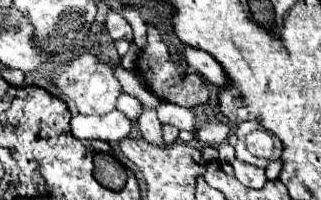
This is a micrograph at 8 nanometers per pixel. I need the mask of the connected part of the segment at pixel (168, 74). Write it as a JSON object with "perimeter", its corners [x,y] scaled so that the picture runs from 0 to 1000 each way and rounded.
{"perimeter":[[[461,125],[461,225],[449,235],[424,335],[436,345],[442,385],[474,425],[474,445],[492,465],[492,485],[511,505],[530,505],[530,515],[548,515],[567,535],[598,535],[598,525],[623,525],[623,515],[648,505],[648,475],[654,475],[648,425],[623,395],[623,375],[579,375],[573,395],[561,385],[561,365],[536,325],[536,285],[523,265],[523,235],[505,215],[492,145],[480,125]]]}

